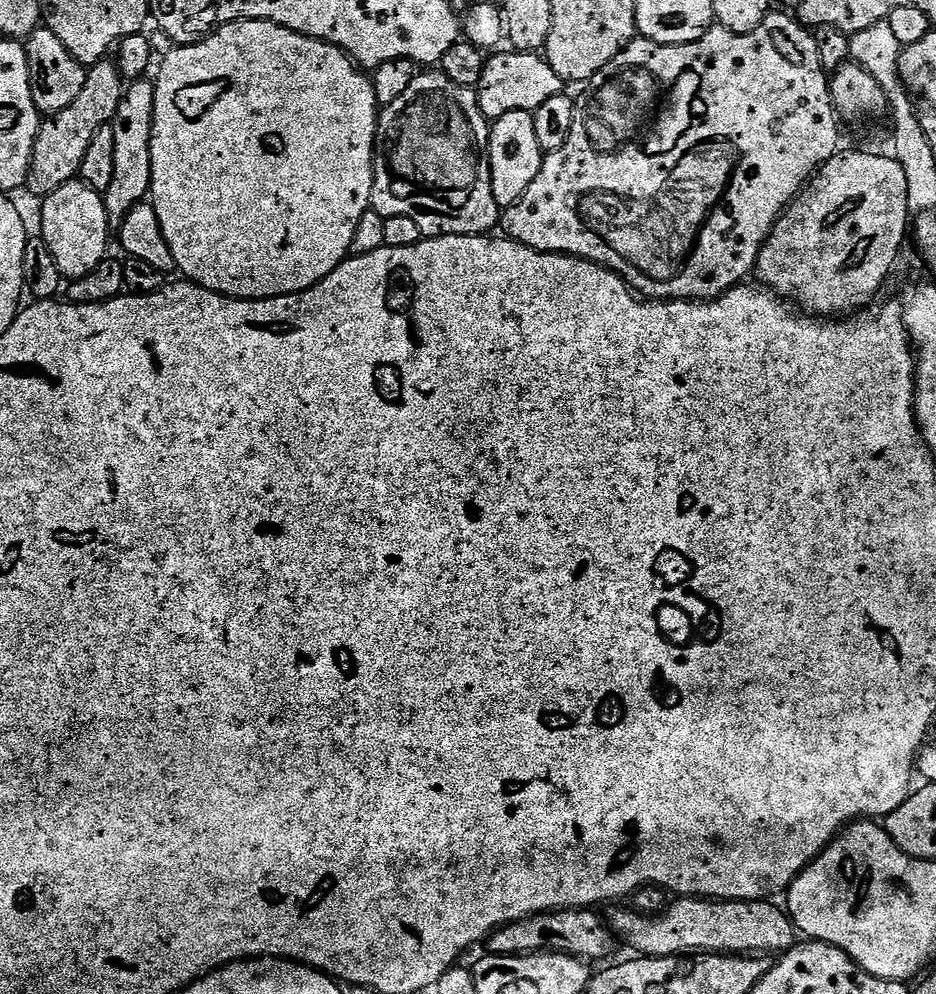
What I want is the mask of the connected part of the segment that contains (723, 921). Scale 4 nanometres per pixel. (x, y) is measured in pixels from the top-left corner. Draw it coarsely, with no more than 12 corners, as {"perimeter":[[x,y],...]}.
{"perimeter":[[680,898],[606,923],[633,953],[783,954],[798,933],[768,900]]}

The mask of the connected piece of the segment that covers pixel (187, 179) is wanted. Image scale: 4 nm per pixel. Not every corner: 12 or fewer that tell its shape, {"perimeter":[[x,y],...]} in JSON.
{"perimeter":[[269,20],[154,76],[179,275],[313,288],[372,202],[376,88]]}

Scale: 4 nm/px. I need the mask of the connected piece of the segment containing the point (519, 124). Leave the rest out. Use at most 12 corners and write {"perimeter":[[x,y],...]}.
{"perimeter":[[534,115],[491,121],[490,182],[500,209],[538,178],[546,153]]}

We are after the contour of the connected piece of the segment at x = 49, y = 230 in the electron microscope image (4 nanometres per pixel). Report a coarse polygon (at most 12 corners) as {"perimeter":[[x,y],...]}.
{"perimeter":[[79,178],[44,197],[40,239],[65,281],[109,255],[103,195]]}

